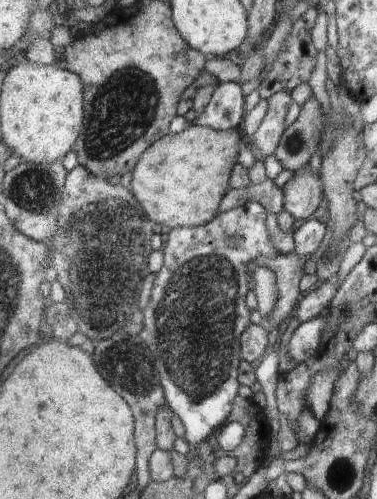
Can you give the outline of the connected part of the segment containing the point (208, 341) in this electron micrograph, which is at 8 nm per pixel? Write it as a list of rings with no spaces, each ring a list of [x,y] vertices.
[[[255,201],[217,214],[209,223],[201,226],[175,227],[168,233],[163,250],[163,268],[155,274],[151,297],[144,309],[145,322],[138,336],[151,344],[155,360],[159,362],[162,383],[166,393],[166,405],[177,415],[185,427],[185,440],[189,450],[201,449],[229,420],[237,398],[237,368],[239,348],[235,346],[235,316],[239,298],[239,346],[242,346],[241,332],[249,327],[249,310],[245,306],[245,294],[253,278],[255,260],[275,256],[271,238],[265,228],[265,208]]]

